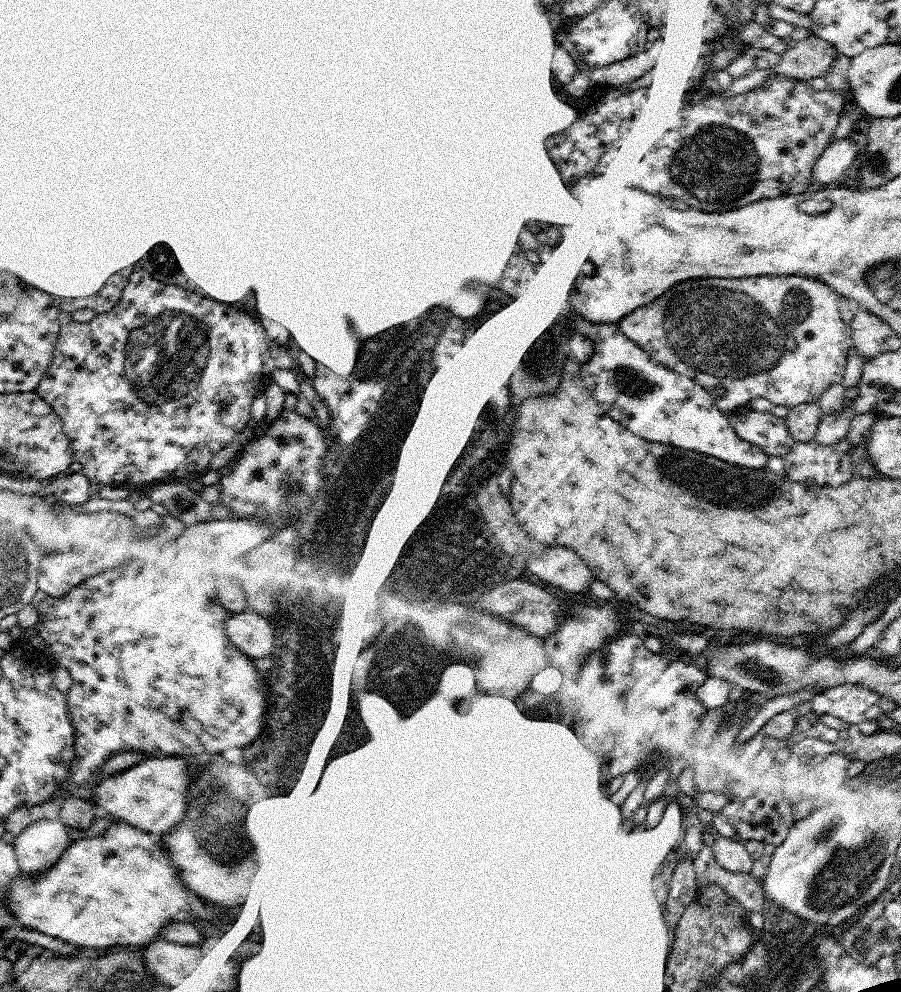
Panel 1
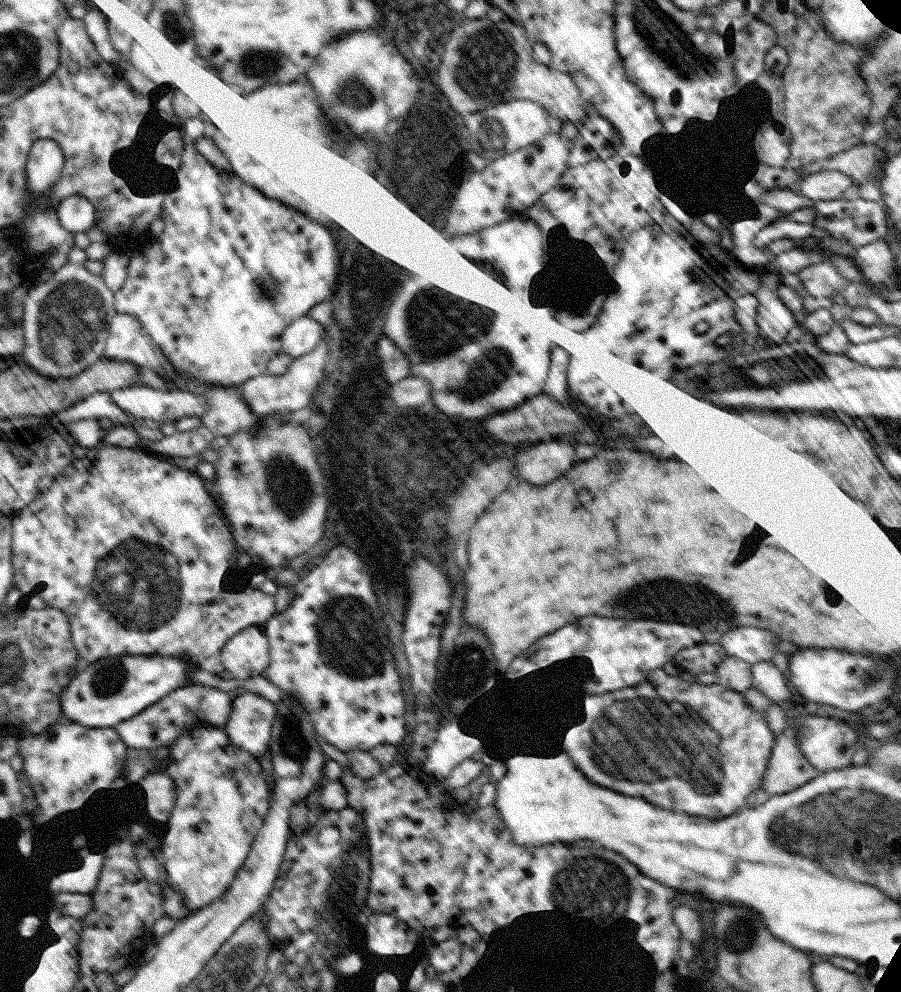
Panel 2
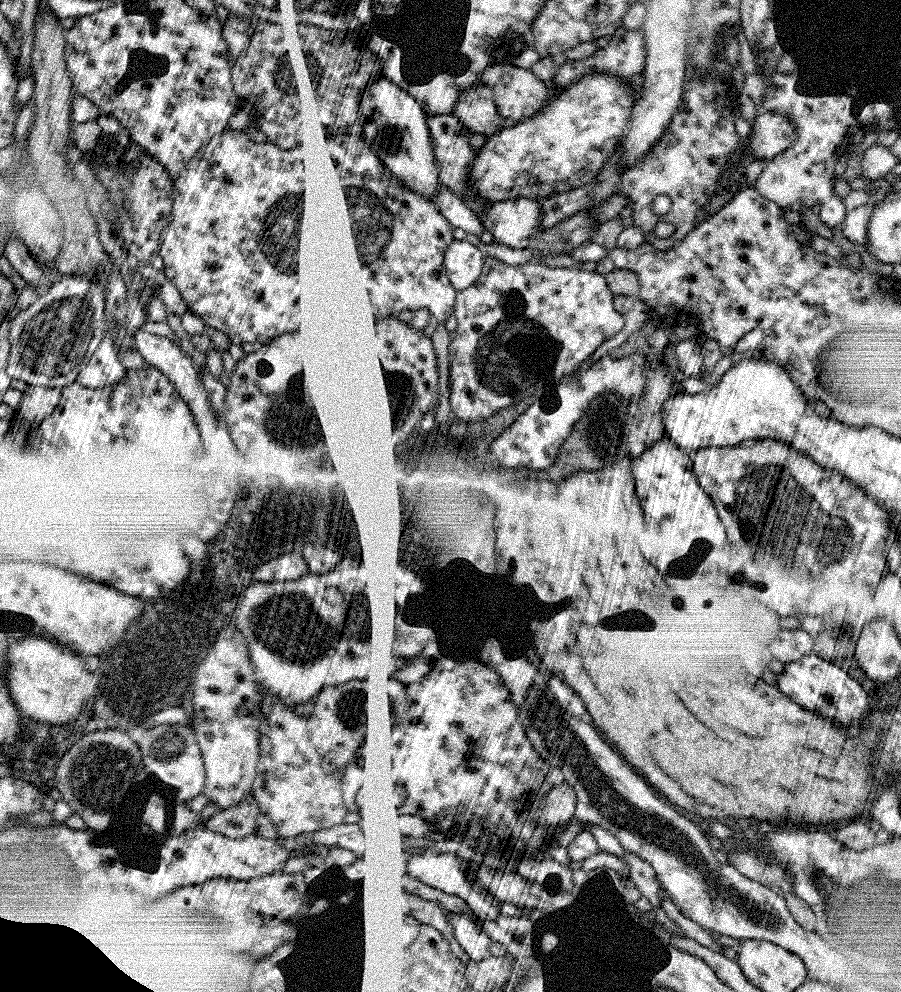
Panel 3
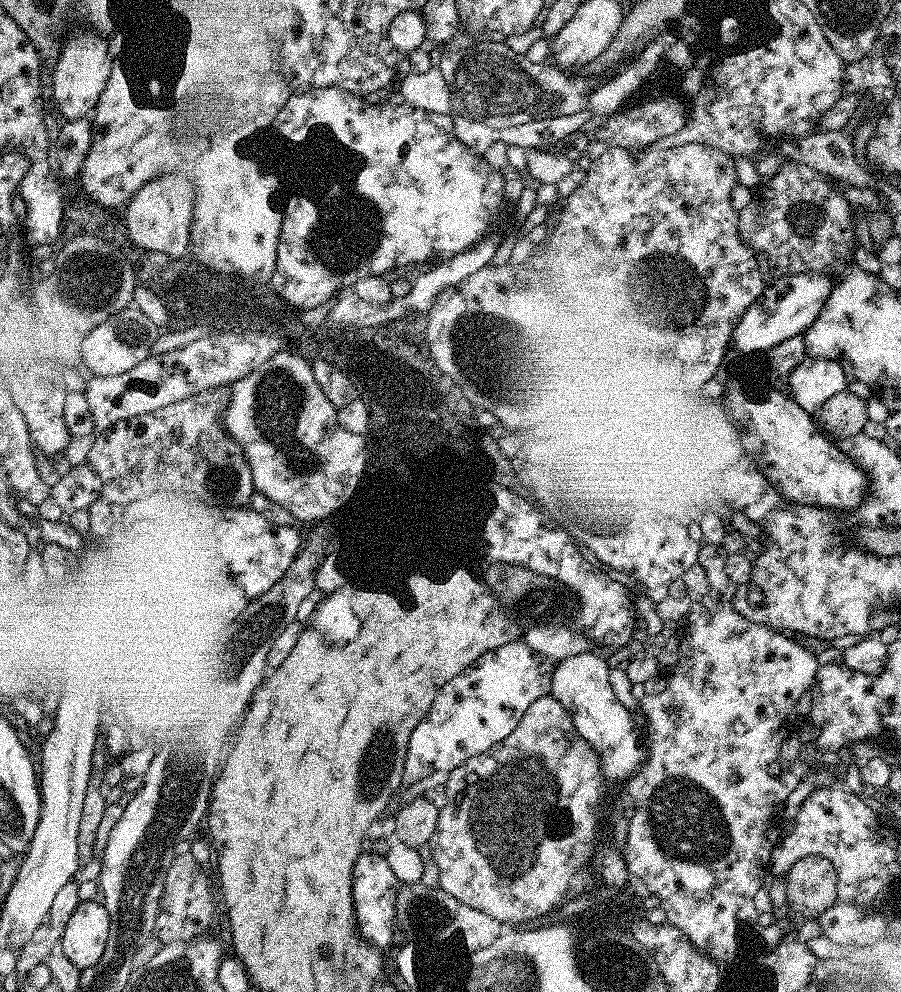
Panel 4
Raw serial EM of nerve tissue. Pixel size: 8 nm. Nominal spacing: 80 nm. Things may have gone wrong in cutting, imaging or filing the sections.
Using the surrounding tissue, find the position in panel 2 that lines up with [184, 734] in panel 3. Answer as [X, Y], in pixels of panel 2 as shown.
[495, 149]

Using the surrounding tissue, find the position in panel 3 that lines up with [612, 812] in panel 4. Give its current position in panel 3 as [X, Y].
[817, 435]

